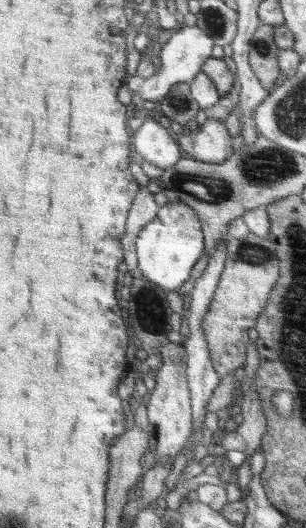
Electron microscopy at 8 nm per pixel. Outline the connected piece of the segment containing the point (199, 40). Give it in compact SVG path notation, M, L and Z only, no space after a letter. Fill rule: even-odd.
M180 26L172 31L171 38L163 47L160 55L161 69L151 78L143 78L139 75L132 75L127 87L137 93L143 100L161 100L175 84L187 83L193 80L194 76L200 71L201 65L211 57L211 50L214 44L211 37L199 27Z

